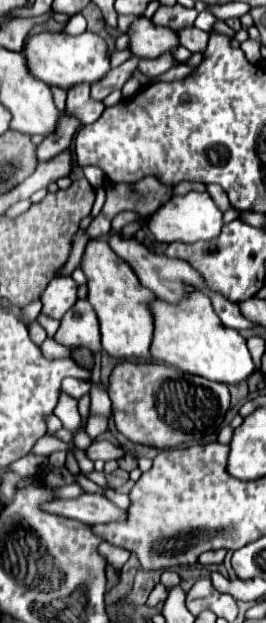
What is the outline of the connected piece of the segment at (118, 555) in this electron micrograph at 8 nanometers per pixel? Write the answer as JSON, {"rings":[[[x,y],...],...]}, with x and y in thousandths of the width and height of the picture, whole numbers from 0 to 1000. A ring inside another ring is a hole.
{"rings":[[[387,870],[387,873],[372,873],[372,889],[402,899],[402,909],[425,909],[425,915],[447,921],[447,915],[455,915],[455,909],[477,902],[477,896],[485,896],[485,886],[477,883],[462,883],[462,880],[447,880],[447,876],[417,876],[417,873],[402,873],[402,870]]]}

